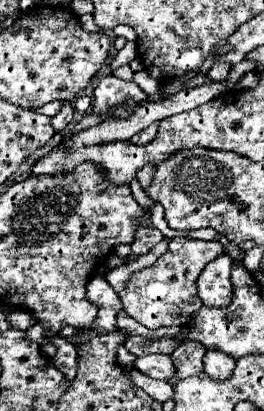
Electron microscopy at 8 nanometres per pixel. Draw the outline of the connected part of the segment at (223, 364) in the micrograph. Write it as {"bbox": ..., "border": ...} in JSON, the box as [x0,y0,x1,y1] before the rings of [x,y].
{"bbox":[204,349,236,379],"border":[[[208,349],[204,355],[204,371],[214,379],[228,379],[236,367],[236,359],[220,349]]]}

